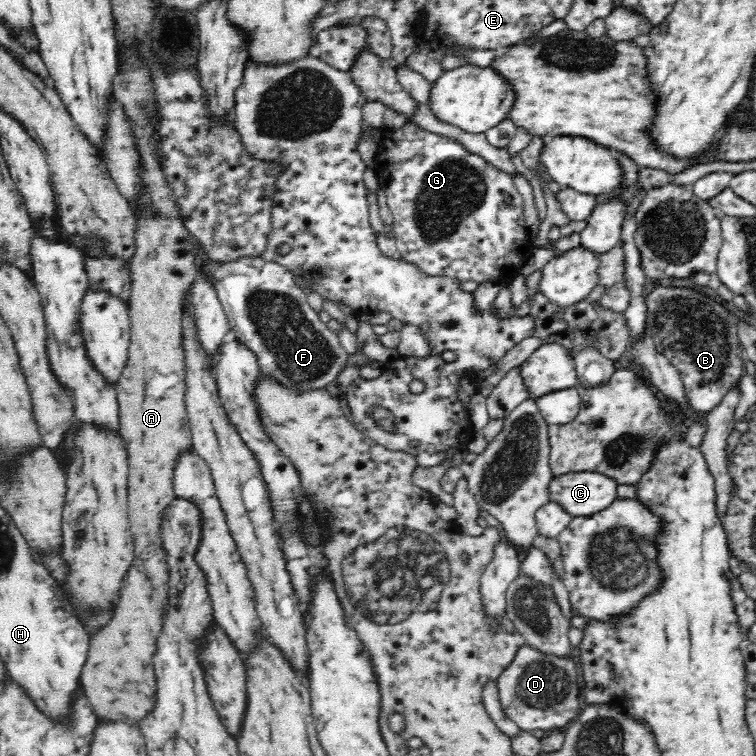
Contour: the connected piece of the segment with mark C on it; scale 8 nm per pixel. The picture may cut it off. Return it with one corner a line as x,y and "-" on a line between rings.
594,472
557,475
550,481
549,497
576,517
593,515
616,498
617,482

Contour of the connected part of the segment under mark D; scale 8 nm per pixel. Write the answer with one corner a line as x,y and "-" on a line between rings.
522,646
515,660
496,680
497,696
503,711
521,730
564,729
580,714
580,674
572,658
544,656
531,646

